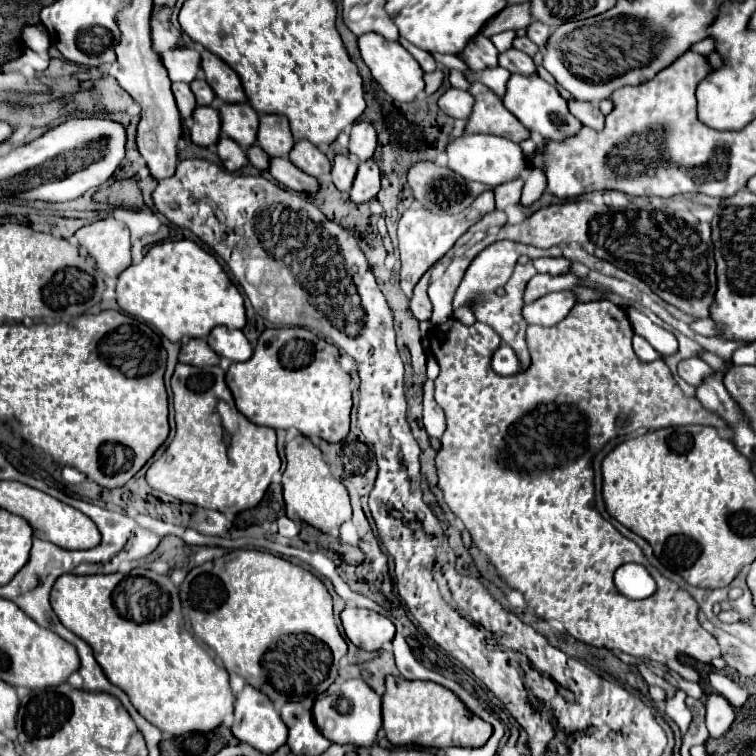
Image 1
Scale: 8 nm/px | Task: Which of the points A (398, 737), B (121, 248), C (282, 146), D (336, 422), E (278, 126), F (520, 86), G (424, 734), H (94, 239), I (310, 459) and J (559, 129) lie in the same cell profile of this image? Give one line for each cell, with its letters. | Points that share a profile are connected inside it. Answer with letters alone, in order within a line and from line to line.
A G
B H
C E
D
F J
I

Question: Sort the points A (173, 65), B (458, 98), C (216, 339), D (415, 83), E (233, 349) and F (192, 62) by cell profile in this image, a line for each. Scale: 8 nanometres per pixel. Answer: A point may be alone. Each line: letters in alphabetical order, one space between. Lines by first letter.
A F
B
C E
D

